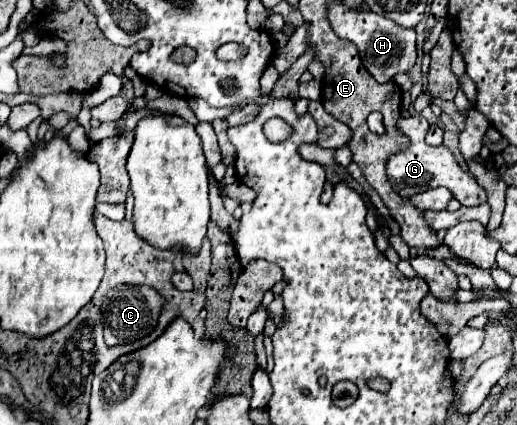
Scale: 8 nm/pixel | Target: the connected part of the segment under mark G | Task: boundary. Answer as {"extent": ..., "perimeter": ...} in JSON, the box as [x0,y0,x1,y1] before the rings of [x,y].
{"extent":[386,115,486,205],"perimeter":[[[422,115],[402,117],[396,123],[396,127],[402,135],[406,135],[410,139],[406,149],[394,153],[386,161],[386,175],[388,175],[388,181],[390,181],[390,185],[396,193],[400,193],[402,197],[412,197],[412,195],[416,195],[420,191],[426,191],[426,189],[432,189],[432,187],[446,187],[446,189],[452,191],[452,197],[460,201],[460,205],[486,203],[486,191],[476,183],[472,173],[464,171],[456,163],[454,155],[444,145],[432,147],[424,141],[424,137],[426,137],[426,119]]]}

